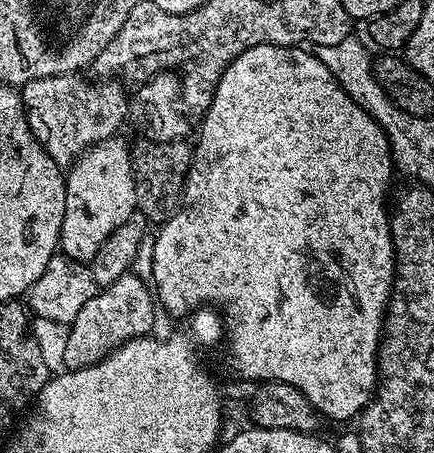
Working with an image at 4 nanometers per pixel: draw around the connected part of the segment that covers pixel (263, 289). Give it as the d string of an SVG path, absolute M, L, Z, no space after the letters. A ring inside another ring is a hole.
M256 45L248 47L241 51L234 60L227 65L226 71L220 77L219 85L214 91L212 103L203 116L198 131L198 144L195 142L192 147L192 158L190 161L190 171L186 175L186 184L182 190L182 202L178 204L178 211L167 219L165 223L157 228L158 236L152 239L152 287L156 292L157 302L170 315L189 316L191 313L205 308L207 305L213 305L224 316L224 348L226 355L230 358L230 367L238 375L243 375L246 379L258 379L254 381L277 381L287 383L304 393L308 401L327 420L330 419L350 419L361 415L362 410L370 404L374 397L374 388L379 380L378 378L378 342L382 340L382 324L386 318L386 302L390 300L390 288L394 286L394 276L396 268L394 265L394 242L390 236L390 217L388 214L388 203L386 207L386 182L390 179L390 174L395 174L396 164L390 154L390 142L384 133L384 129L332 77L332 73L318 59L317 54L308 52L301 46L297 47L277 47L276 45Z

